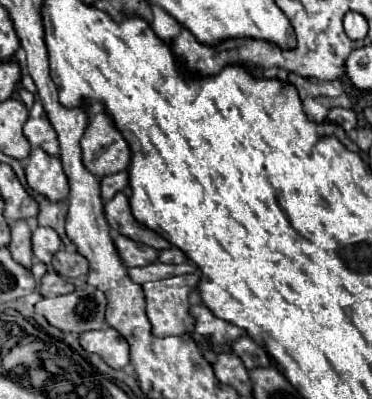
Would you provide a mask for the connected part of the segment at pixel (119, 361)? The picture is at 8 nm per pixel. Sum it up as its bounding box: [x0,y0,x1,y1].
[81,327,129,369]

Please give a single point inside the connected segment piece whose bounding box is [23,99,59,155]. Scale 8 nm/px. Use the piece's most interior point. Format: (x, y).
(38, 129)

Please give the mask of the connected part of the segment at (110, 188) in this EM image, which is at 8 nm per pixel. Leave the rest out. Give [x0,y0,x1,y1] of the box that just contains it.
[101,171,129,201]

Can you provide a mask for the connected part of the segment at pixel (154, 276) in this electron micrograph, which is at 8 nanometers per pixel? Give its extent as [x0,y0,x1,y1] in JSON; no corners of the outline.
[129,263,197,283]

